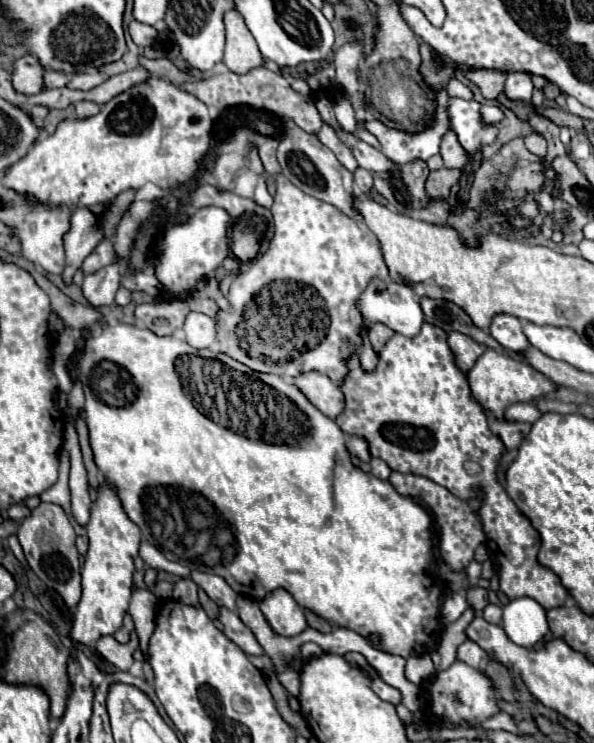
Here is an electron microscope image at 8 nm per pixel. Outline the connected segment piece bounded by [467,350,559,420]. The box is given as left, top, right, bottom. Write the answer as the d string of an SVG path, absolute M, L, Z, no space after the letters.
M487 350L477 362L475 366L467 372L467 382L471 388L471 398L475 402L481 404L481 408L495 416L495 418L503 418L503 412L507 406L517 404L517 402L531 402L539 396L545 396L553 390L557 390L559 386L555 382L551 382L549 378L545 378L541 372L533 370L527 362L521 360L513 360L501 352L493 352Z

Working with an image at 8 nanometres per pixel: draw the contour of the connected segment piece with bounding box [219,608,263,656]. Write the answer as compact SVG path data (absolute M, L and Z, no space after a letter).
M221 608L221 616L219 616L221 624L223 624L223 632L225 636L235 642L243 652L247 654L253 654L253 656L261 656L263 654L263 648L261 644L257 642L255 634L239 620L239 616L227 608Z

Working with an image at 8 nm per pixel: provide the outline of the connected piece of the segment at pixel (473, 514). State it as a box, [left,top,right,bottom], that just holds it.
[389,472,487,570]

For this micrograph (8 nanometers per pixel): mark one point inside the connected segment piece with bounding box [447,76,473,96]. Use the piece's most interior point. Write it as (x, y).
(455, 87)

